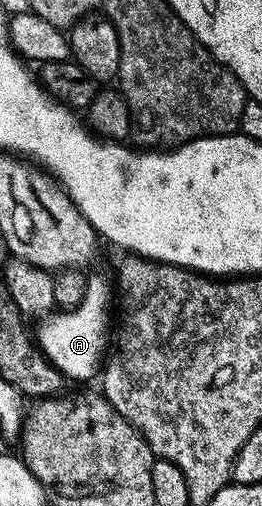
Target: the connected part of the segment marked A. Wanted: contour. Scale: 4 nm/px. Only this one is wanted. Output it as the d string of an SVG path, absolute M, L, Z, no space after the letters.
M97 274L97 282L95 282L95 288L93 290L86 290L86 295L80 306L76 309L63 310L48 315L44 322L39 336L37 334L37 344L44 355L46 355L48 361L64 374L68 381L75 382L89 382L93 379L95 381L102 375L106 361L108 359L107 346L111 344L113 336L113 328L111 332L111 312L115 310L115 290L114 287L109 284L108 277Z

